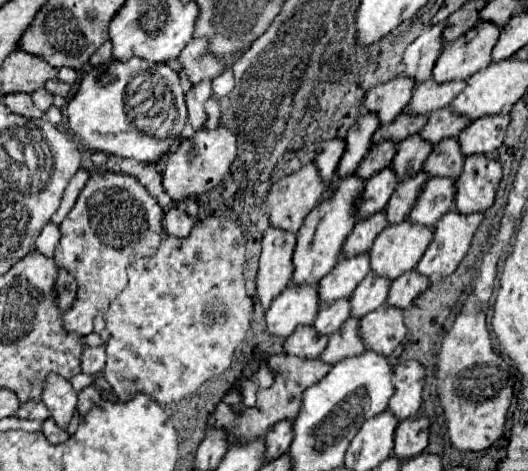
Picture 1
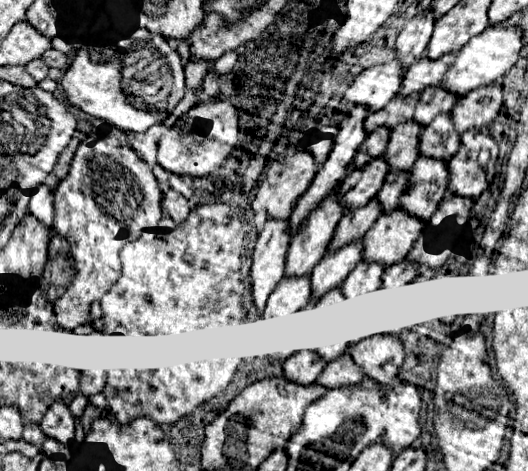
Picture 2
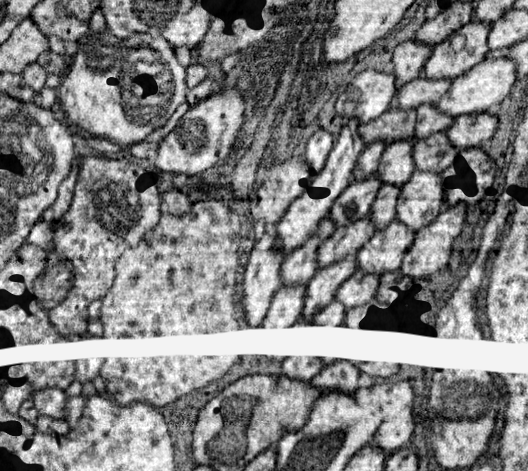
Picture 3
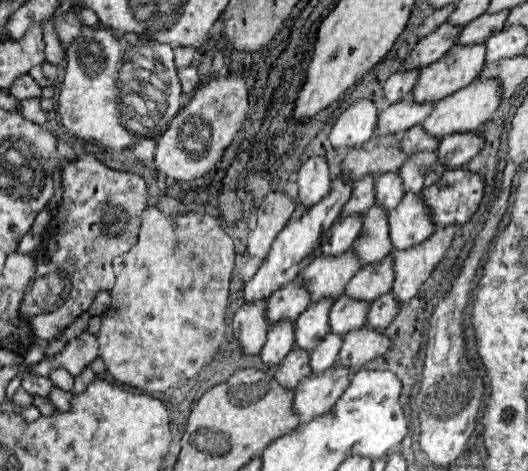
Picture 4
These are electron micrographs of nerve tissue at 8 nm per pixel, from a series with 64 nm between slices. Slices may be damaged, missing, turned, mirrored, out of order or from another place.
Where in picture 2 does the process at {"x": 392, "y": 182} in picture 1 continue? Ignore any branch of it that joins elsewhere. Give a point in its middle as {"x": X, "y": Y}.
{"x": 361, "y": 186}

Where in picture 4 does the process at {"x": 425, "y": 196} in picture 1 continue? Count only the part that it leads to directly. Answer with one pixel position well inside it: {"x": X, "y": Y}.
{"x": 410, "y": 223}

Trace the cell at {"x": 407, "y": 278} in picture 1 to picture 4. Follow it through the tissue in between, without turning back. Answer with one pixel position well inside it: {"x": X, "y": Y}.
{"x": 385, "y": 309}

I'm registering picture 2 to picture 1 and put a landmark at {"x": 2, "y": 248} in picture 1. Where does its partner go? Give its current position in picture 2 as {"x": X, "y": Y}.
{"x": 0, "y": 212}

